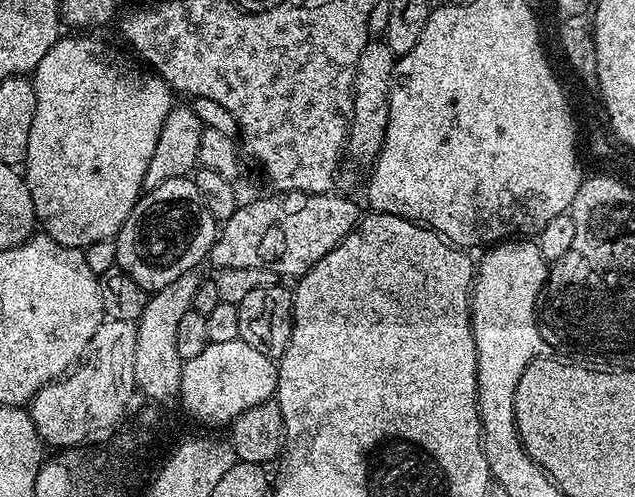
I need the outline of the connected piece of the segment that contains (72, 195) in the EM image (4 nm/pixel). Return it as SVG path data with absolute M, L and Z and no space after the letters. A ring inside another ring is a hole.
M91 34L64 35L51 47L49 54L41 58L35 67L33 83L37 94L37 110L33 114L33 126L29 130L29 146L25 157L25 179L29 194L32 195L33 210L36 221L41 225L42 231L54 238L58 244L70 248L86 250L91 244L102 240L114 240L118 236L125 218L133 210L141 193L144 191L143 179L145 170L149 170L149 158L153 158L153 149L157 147L157 134L161 134L161 126L165 126L165 118L173 106L173 93L171 86L159 77L154 71L140 66L130 55L122 56L115 48L110 48L103 40L94 40Z

